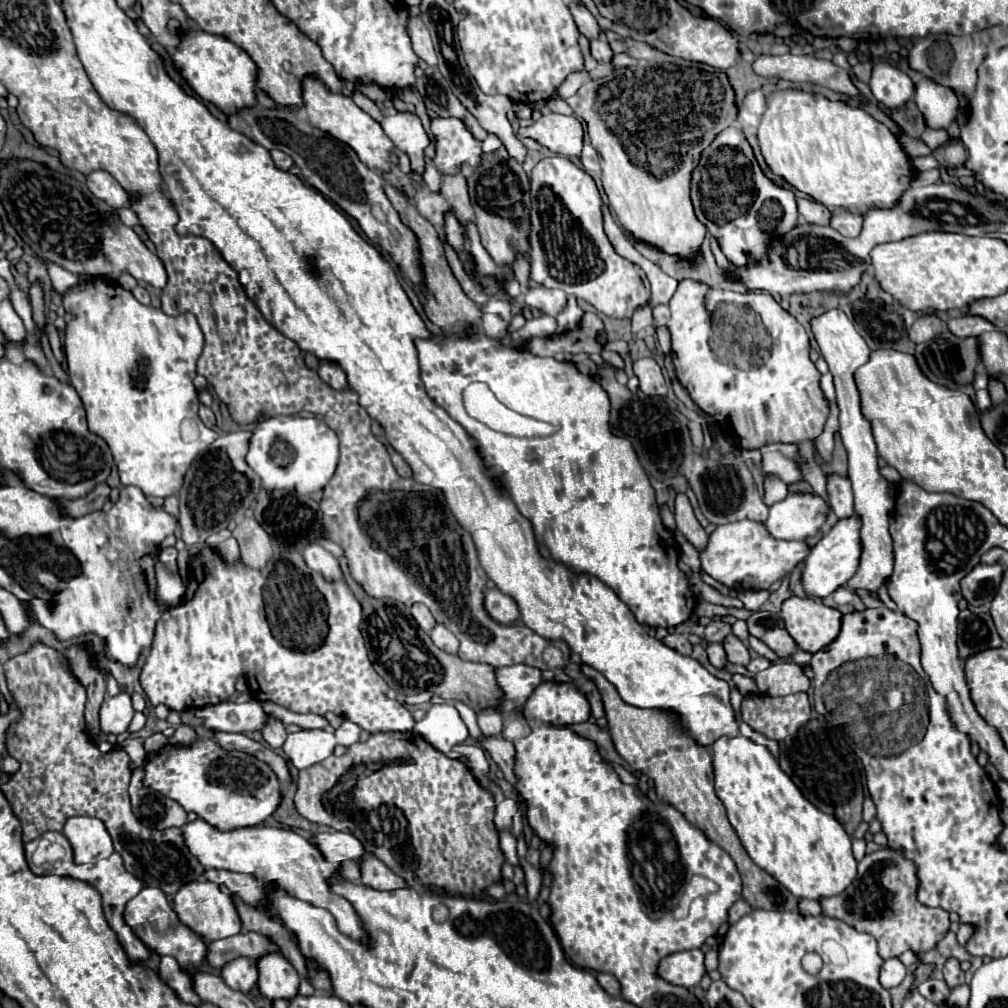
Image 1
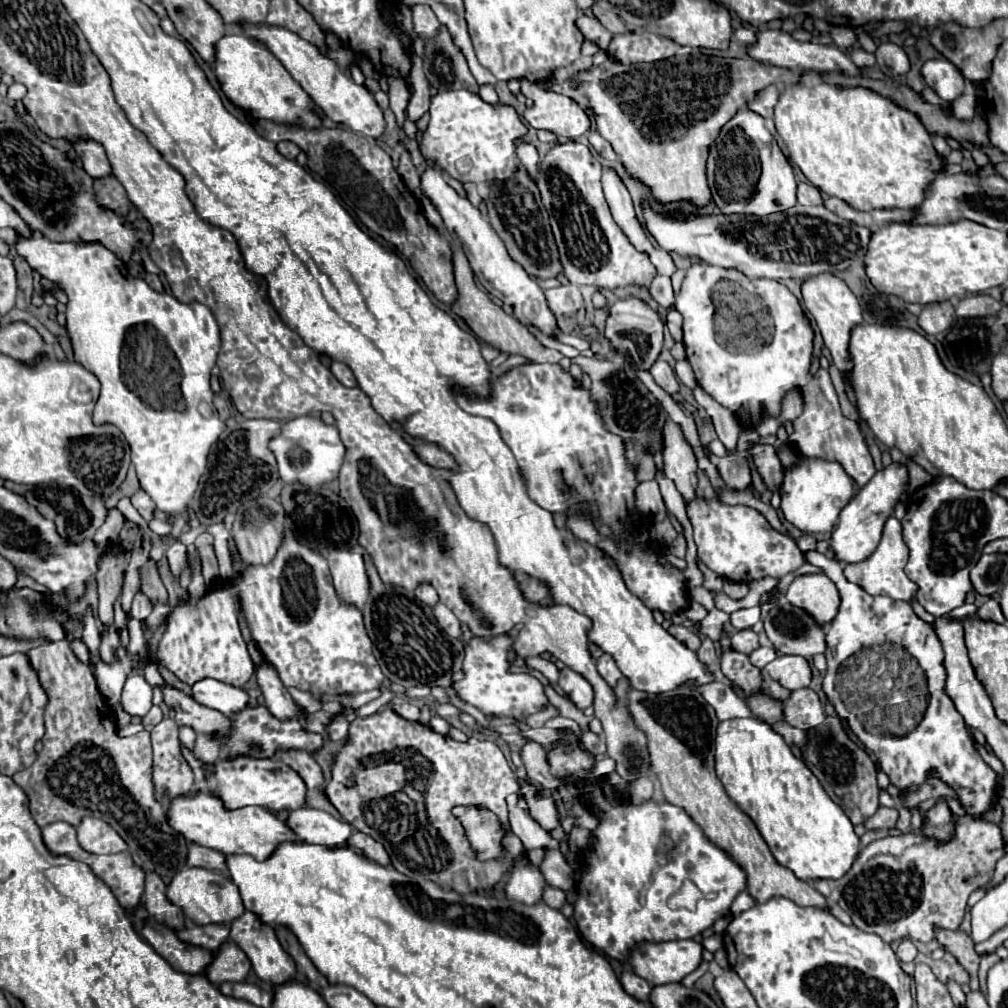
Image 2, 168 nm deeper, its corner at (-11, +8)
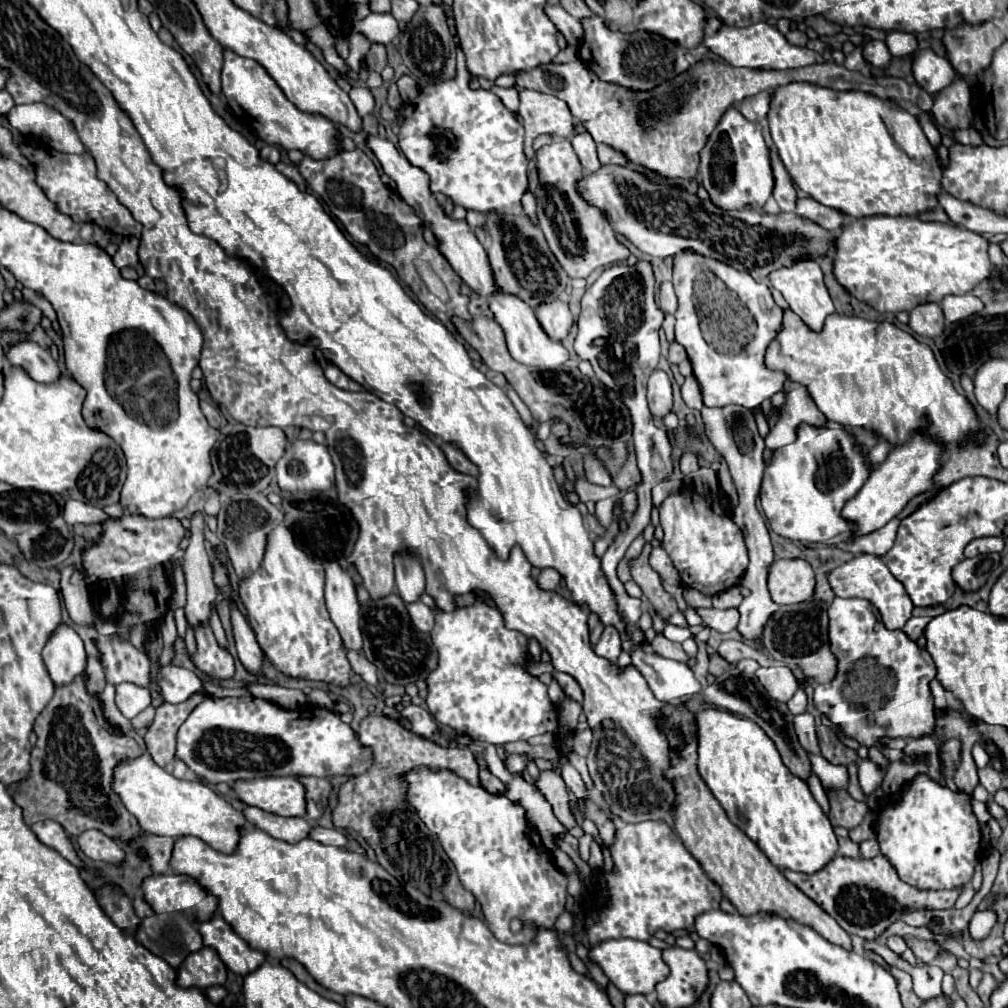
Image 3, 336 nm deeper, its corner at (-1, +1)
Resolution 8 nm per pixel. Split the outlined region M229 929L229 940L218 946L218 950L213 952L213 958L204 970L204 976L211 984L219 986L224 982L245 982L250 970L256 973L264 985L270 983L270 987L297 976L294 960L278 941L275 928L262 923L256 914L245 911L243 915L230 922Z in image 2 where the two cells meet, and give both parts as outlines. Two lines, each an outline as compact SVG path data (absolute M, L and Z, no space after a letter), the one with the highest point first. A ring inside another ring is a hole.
M245 911L243 915L230 922L229 929L229 940L234 941L238 948L246 953L246 957L251 963L251 970L256 973L264 985L270 983L269 986L273 987L279 982L286 982L287 979L297 976L294 960L284 951L278 941L275 928L262 923L256 914Z
M226 940L213 952L213 958L204 970L204 976L211 984L219 986L224 982L245 982L250 970L251 963L246 953L238 948L234 941Z

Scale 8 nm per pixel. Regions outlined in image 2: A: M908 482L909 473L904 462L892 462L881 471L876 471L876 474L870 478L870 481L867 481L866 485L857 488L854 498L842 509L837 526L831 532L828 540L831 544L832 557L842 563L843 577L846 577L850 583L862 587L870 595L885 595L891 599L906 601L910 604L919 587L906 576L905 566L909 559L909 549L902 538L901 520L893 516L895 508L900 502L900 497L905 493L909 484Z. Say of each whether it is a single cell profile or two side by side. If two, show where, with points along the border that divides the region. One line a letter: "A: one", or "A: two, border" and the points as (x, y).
A: two, border (892, 516), (883, 524), (875, 549), (866, 558), (857, 562), (845, 561), (842, 563)

